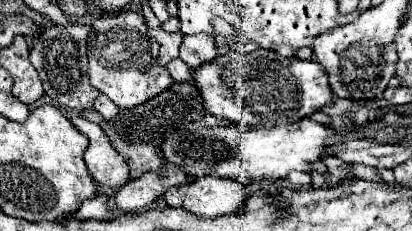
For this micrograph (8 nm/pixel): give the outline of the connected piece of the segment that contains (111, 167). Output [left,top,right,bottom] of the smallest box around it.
[70,115,130,211]

